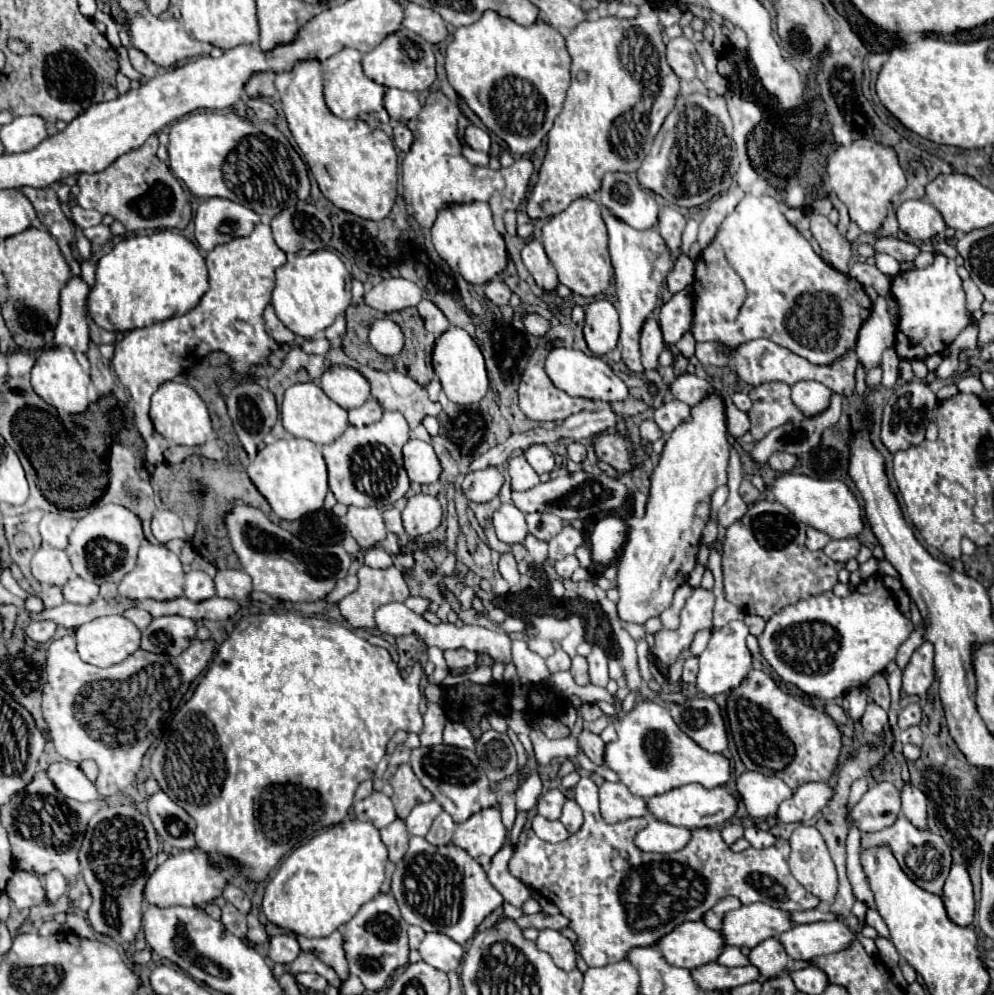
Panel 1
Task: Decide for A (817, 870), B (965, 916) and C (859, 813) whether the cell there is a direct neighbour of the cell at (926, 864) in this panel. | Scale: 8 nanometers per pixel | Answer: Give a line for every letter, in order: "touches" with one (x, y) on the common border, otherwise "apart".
A: apart
B: touches (946, 879)
C: touches (884, 827)

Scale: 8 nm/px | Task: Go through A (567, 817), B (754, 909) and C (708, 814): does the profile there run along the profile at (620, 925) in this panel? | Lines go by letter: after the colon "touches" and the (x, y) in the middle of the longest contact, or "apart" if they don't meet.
A: touches (582, 814)
B: touches (767, 905)
C: touches (705, 827)

